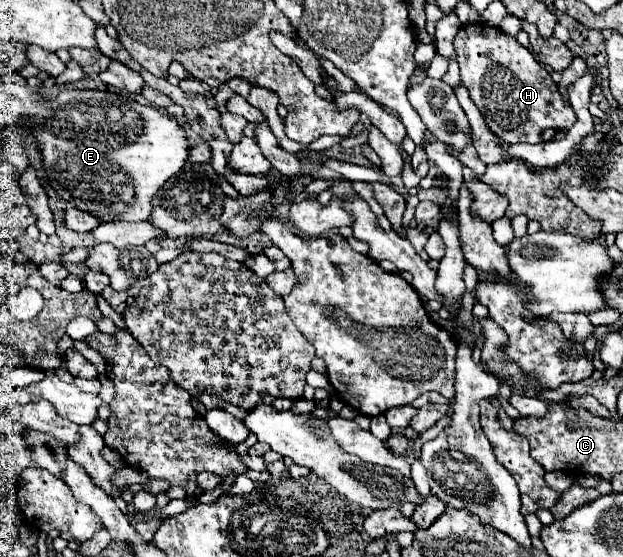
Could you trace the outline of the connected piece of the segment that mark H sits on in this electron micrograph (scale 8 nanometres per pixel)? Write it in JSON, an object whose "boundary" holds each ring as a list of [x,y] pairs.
{"boundary":[[[484,22],[464,24],[454,38],[454,48],[460,64],[460,78],[462,84],[466,84],[472,102],[484,114],[490,130],[508,144],[538,144],[542,142],[542,132],[546,128],[562,130],[576,122],[572,108],[562,102],[562,96],[544,66],[528,48],[500,28]]]}

